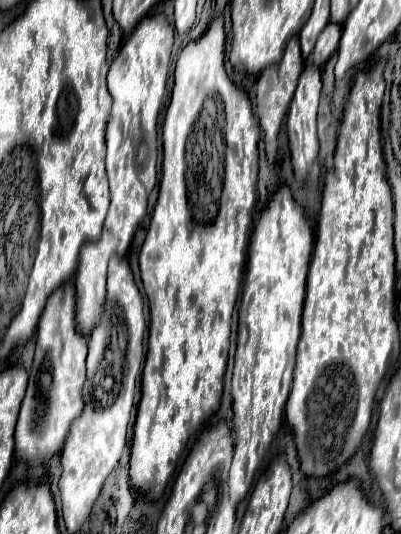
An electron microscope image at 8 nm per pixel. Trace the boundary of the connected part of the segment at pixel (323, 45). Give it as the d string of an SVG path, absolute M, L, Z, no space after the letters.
M328 23L324 27L324 33L320 33L320 37L316 41L316 47L314 47L312 55L310 55L310 61L314 65L324 67L324 63L330 59L330 55L338 49L340 33L342 33L342 27L338 23Z

